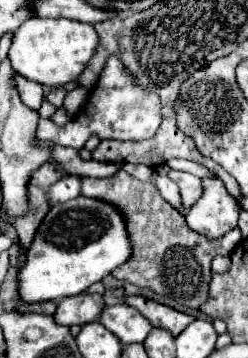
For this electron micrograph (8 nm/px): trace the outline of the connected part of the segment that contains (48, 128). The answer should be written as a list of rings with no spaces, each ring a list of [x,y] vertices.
[[[110,56],[98,80],[98,86],[90,92],[90,98],[84,110],[78,112],[78,116],[64,126],[58,126],[58,124],[52,124],[50,120],[40,118],[36,138],[80,150],[84,148],[86,140],[92,134],[98,134],[98,138],[110,138],[110,140],[122,140],[122,142],[124,140],[148,140],[156,134],[160,122],[162,122],[160,98],[152,92],[138,88],[134,82],[134,76],[130,76],[124,70],[122,62],[116,56]]]

